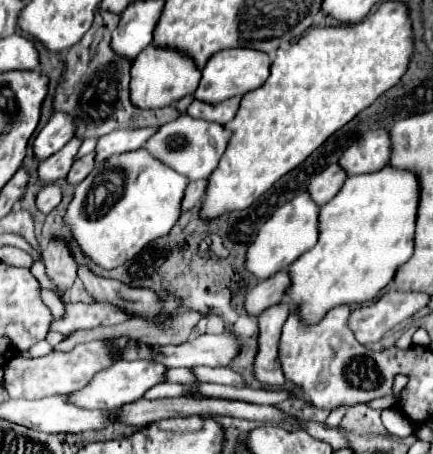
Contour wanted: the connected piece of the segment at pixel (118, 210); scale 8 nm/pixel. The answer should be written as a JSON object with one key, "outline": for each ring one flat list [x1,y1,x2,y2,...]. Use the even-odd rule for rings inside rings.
{"outline":[[137,149,121,155,111,155,103,163,97,165,109,165,109,167,95,167,75,189,75,197,67,209,65,221,71,225,73,239,77,245,89,255,97,265,105,269,113,269,123,265,127,259,133,259,145,245,149,245,153,239,169,235,173,225,177,223,181,215,181,201,187,189,189,179,155,159,147,149]]}

